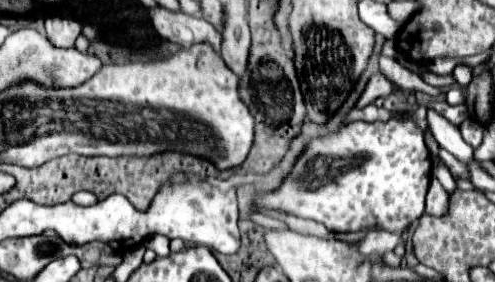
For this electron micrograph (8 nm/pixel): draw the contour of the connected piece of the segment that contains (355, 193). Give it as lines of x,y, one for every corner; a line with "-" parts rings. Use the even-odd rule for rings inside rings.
411,116
403,122
351,122
333,134
311,138
287,178
283,178
281,186
273,192
257,194
255,204
317,220
331,232
361,232
377,226
401,236
411,222
425,212
425,194
431,180
431,168
431,154
425,146
423,132
415,126

